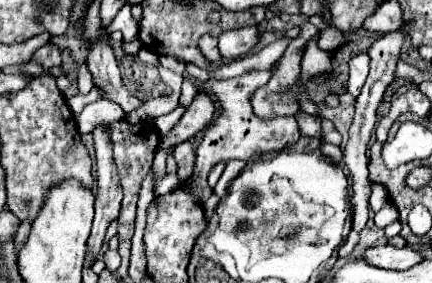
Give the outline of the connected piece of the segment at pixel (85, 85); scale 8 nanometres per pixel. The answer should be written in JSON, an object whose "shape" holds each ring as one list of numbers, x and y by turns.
{"shape":[[86,63,80,65,80,69,78,69,78,89,80,89,80,93,88,93,92,89,92,77,90,77]]}

